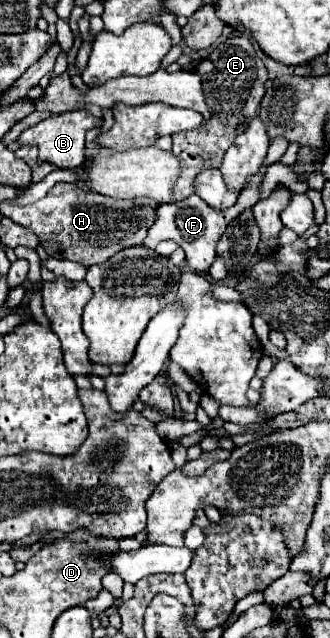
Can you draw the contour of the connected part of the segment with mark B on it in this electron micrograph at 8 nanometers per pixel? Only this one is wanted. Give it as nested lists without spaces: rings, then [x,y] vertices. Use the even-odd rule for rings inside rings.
[[[71,110],[59,116],[51,116],[41,120],[39,124],[21,132],[21,144],[37,144],[39,146],[39,162],[51,162],[59,168],[79,168],[85,162],[85,134],[93,128],[99,128],[103,118],[91,116],[87,110]]]

